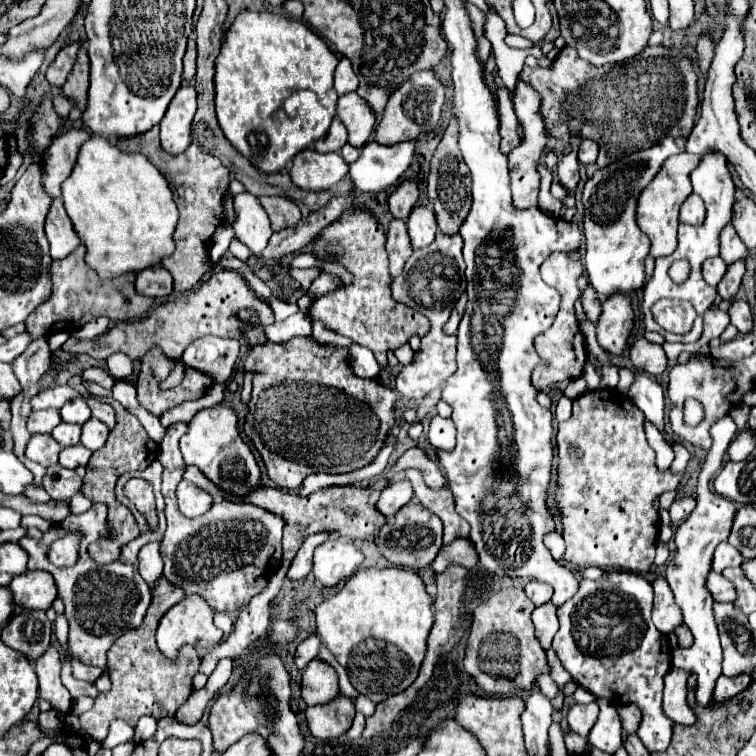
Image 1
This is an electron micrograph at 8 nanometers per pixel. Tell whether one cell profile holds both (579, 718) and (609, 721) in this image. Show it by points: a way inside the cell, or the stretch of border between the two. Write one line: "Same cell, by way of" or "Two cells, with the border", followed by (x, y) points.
Two cells, with the border (588, 739), (591, 728), (594, 726), (594, 723), (596, 722), (598, 715), (600, 714), (600, 708), (596, 700)

